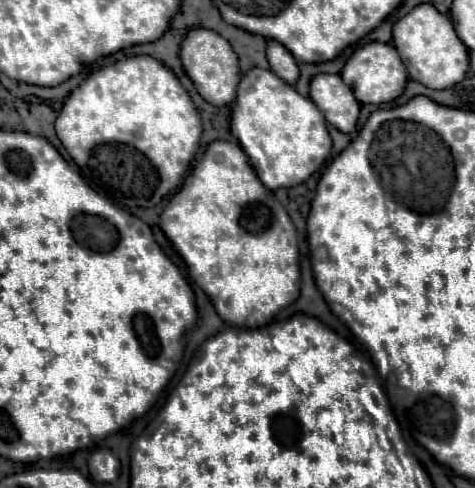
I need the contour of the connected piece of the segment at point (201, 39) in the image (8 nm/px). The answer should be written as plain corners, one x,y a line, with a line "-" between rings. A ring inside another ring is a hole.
190,29
180,43
180,61
186,71
186,75
192,79
196,91
206,99
210,105
230,105
234,101
236,85
240,79
240,69
238,69
238,57
232,51
232,45
220,37
212,29

